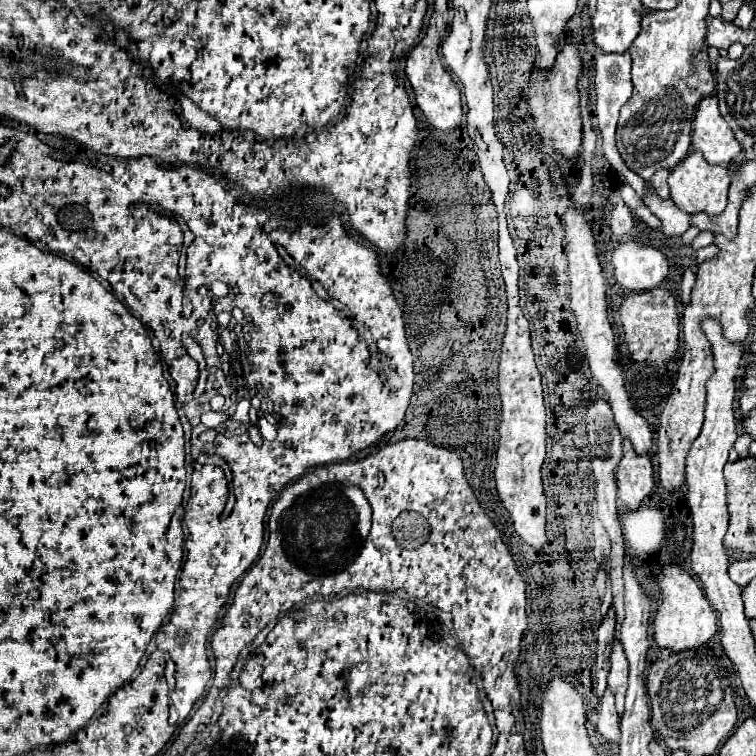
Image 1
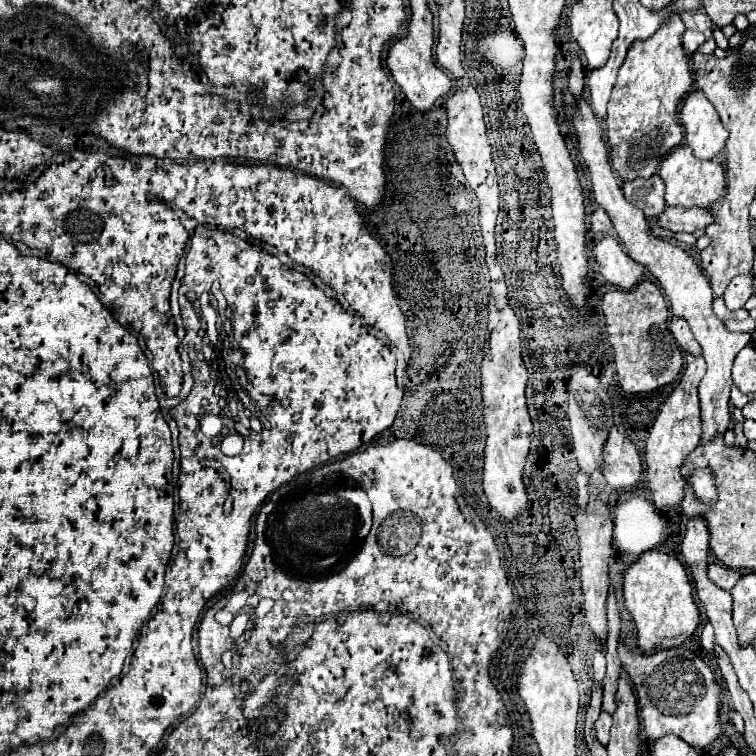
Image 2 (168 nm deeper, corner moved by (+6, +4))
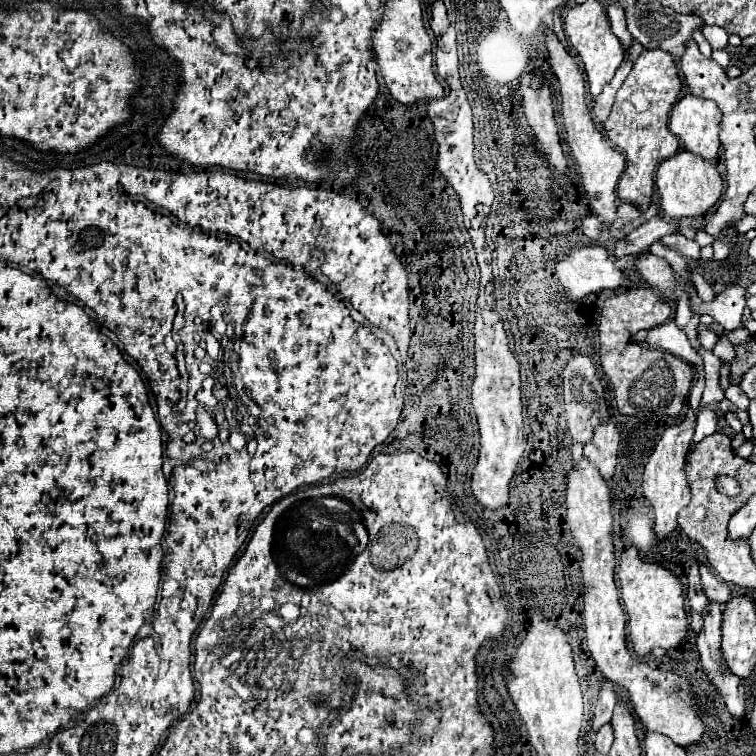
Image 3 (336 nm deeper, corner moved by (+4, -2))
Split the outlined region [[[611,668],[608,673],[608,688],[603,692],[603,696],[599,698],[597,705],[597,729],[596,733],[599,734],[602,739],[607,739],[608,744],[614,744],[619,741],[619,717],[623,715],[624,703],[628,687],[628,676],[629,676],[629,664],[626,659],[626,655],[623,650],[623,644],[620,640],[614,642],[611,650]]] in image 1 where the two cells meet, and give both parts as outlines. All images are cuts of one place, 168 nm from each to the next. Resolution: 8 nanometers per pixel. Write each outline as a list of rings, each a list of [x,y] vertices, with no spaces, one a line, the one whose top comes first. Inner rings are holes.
[[[620,640],[614,642],[611,650],[611,668],[608,673],[608,689],[613,692],[619,716],[623,715],[628,687],[629,664]]]
[[[607,688],[603,692],[603,696],[599,698],[597,705],[597,729],[596,733],[602,739],[607,739],[608,744],[614,744],[619,741],[619,712],[616,709],[615,698],[613,692]]]

